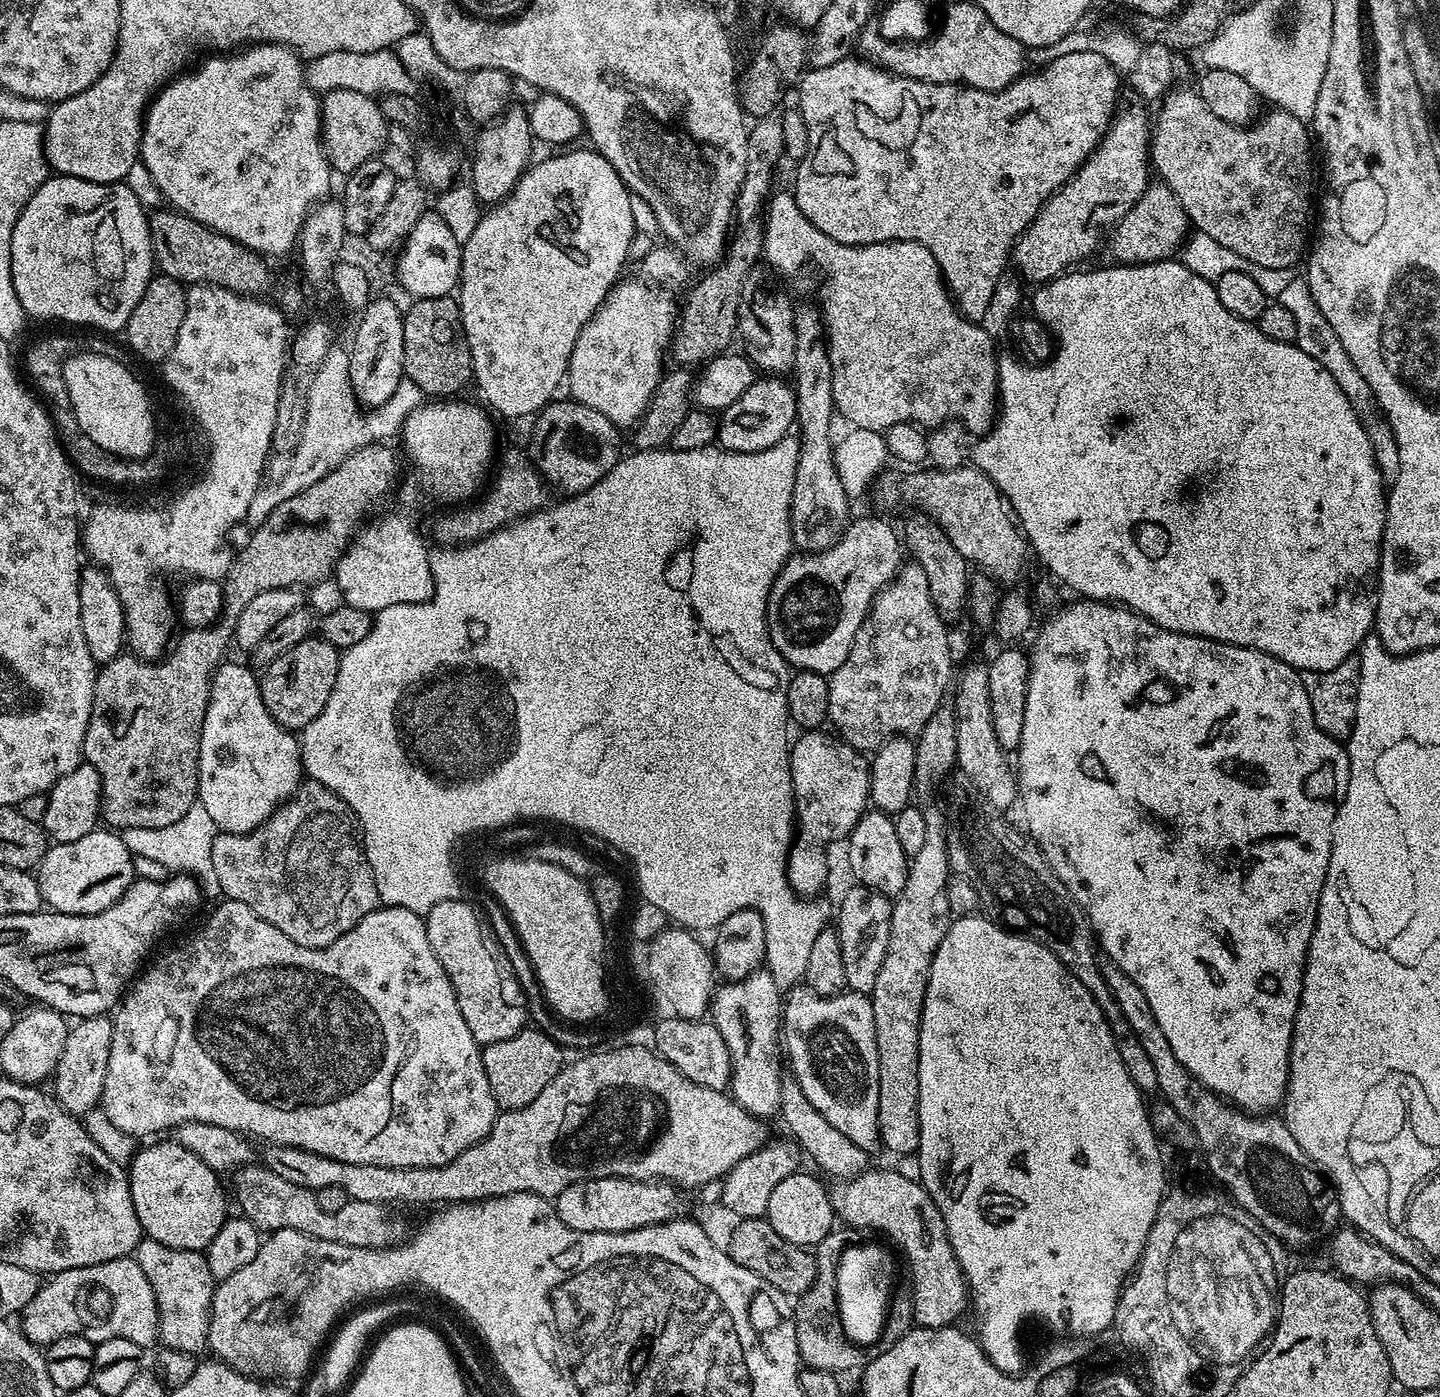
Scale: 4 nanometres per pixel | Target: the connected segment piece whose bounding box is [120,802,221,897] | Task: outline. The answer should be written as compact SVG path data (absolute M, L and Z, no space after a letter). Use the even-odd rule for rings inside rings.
M197 802L173 825L164 827L132 827L121 831L123 842L134 856L160 862L170 872L195 877L201 891L208 897L221 893L213 868L213 842L218 829L206 808Z

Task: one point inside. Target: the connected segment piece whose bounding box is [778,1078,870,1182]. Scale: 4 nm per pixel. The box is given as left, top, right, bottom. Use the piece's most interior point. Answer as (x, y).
(834, 1153)

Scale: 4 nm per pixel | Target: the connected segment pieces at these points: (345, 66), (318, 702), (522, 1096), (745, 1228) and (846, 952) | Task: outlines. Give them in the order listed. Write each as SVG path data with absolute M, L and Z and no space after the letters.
M391 48L374 50L366 54L354 54L350 50L334 50L334 54L322 54L318 58L308 60L306 64L308 84L318 94L330 90L354 90L358 94L383 98L386 96L411 97L412 91L418 88L399 56Z
M309 638L298 642L294 650L286 650L282 658L274 658L259 677L262 702L266 702L266 710L281 726L289 730L302 730L330 702L330 694L334 690L334 682L338 678L341 649L330 646L323 638Z
M525 1026L521 1032L514 1034L514 1038L483 1045L482 1066L486 1070L486 1078L490 1078L490 1094L494 1094L497 1109L509 1112L518 1110L522 1106L530 1106L530 1102L534 1102L534 1098L538 1098L538 1094L542 1094L542 1090L546 1090L546 1086L550 1086L552 1079L564 1067L566 1057L563 1054L565 1055L561 1045L554 1043L545 1032L541 1032L535 1026Z
M766 1218L759 1220L740 1220L726 1243L728 1257L746 1270L754 1270L758 1278L770 1282L783 1295L799 1298L810 1290L816 1280L816 1257L803 1244L786 1242Z
M852 886L840 900L838 931L842 942L842 963L846 969L846 982L851 991L871 994L874 982L878 982L878 970L882 970L882 958L886 958L886 946L890 938L892 906L893 901L889 897L863 886Z

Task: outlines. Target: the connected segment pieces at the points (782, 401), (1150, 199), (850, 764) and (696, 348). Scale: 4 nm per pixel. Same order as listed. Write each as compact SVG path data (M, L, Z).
M768 374L752 383L750 390L746 390L746 394L738 398L738 402L719 413L718 444L728 452L766 450L774 446L774 442L782 442L782 438L793 431L795 424L795 387L779 375Z
M1163 182L1149 183L1148 188L1138 198L1135 206L1122 218L1120 223L1112 229L1106 240L1106 252L1113 256L1117 265L1125 264L1155 264L1157 260L1173 259L1181 251L1182 245L1190 235L1190 223L1183 206L1179 204L1178 198Z
M804 730L790 744L792 789L796 799L798 835L788 851L788 881L798 896L816 898L828 880L824 844L847 838L870 804L870 764L839 735L825 730Z
M760 218L745 220L739 227L731 233L730 243L720 263L705 271L708 273L689 290L684 304L682 300L670 345L671 359L673 356L677 365L703 365L721 352L729 351L733 347L732 339L737 339L740 291L749 272L761 263L764 254L764 221Z

